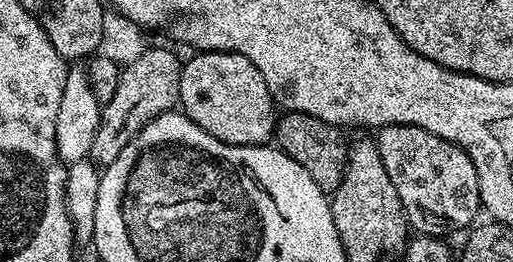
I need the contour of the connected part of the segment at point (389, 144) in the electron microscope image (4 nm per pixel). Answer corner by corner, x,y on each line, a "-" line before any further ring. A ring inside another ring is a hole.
402,123
380,128
376,132
375,142
379,157
383,157
383,169
387,169
387,177
391,177
395,193
399,193
401,208
404,209
406,220
414,232
425,237
445,237
448,231
464,232
474,226
473,218
476,217
477,211
482,210
479,177
475,173
475,165
471,165
471,157
467,157
465,150
443,137
435,137
435,133
427,133
427,129

